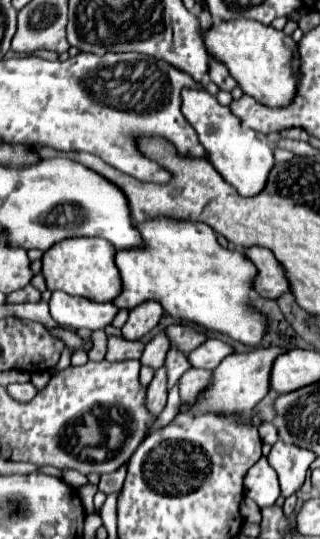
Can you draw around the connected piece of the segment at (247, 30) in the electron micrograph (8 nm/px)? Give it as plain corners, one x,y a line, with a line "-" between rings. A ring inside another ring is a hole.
223,20
209,30
201,30
201,38
207,52
229,70
243,94
267,106
287,106
293,100
297,78
291,62
297,54
297,44
291,36
273,26
261,26
257,20

